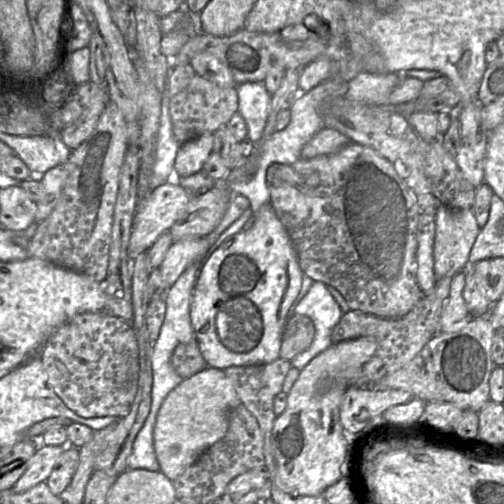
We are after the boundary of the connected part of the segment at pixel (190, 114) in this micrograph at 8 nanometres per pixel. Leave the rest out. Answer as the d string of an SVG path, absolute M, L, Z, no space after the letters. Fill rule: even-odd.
M178 64L168 76L169 112L172 130L181 145L204 133L215 133L238 110L236 88L221 88L198 75L190 64Z

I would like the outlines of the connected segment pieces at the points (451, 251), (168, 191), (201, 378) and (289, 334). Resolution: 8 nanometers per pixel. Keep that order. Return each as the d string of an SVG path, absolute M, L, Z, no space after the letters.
M439 204L434 240L436 282L468 269L469 255L480 229L472 209L455 210Z
M166 182L139 201L133 217L127 249L129 258L134 260L139 254L147 252L158 237L169 231L170 227L183 216L192 198L193 196L180 184Z
M207 367L178 384L163 401L154 426L154 450L160 471L175 481L204 451L224 437L230 413L240 404L232 380L219 368Z
M291 315L285 325L280 358L291 361L296 355L309 348L315 336L315 325L305 315Z

